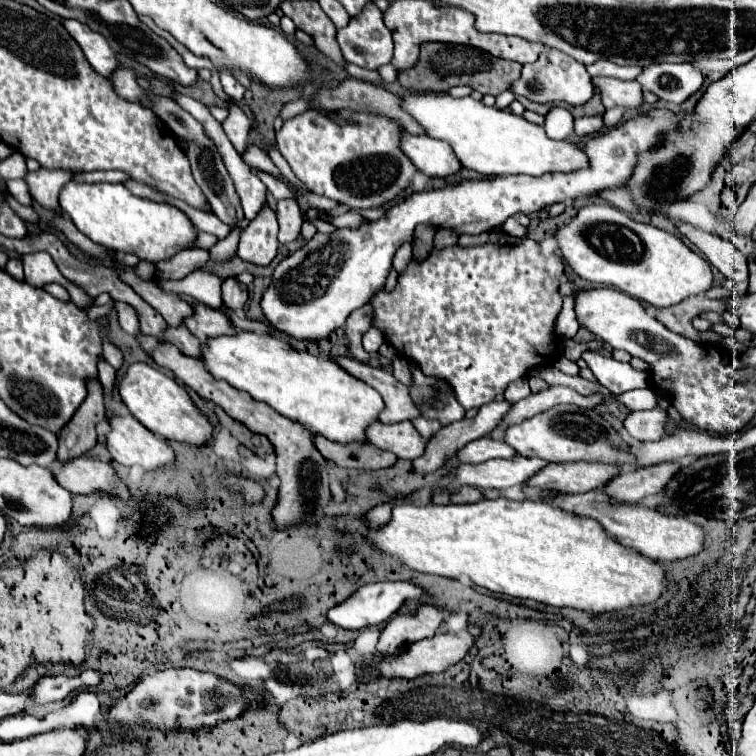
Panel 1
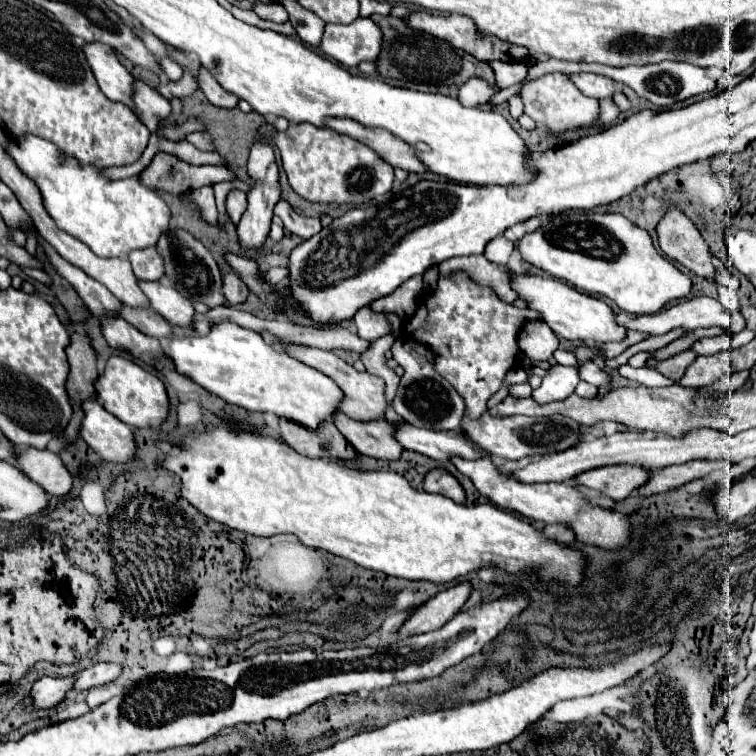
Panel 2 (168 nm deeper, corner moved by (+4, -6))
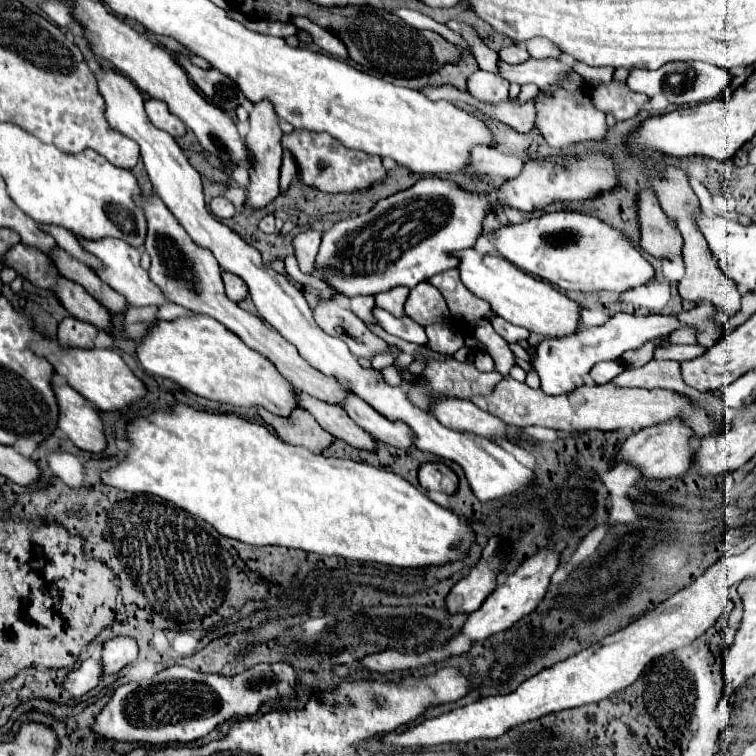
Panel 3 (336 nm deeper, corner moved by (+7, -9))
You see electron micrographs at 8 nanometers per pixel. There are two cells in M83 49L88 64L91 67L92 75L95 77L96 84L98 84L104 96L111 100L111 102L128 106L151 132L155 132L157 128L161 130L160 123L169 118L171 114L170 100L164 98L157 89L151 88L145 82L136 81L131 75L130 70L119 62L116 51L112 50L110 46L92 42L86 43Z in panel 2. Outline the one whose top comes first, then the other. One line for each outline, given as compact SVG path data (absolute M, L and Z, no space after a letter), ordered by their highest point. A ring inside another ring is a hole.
M97 42L86 43L83 49L96 84L104 96L111 102L128 106L137 116L138 111L132 99L136 80L130 70L119 62L116 51Z
M143 81L134 82L132 99L138 111L138 118L148 130L151 132L155 132L157 128L161 130L160 123L171 114L170 100Z

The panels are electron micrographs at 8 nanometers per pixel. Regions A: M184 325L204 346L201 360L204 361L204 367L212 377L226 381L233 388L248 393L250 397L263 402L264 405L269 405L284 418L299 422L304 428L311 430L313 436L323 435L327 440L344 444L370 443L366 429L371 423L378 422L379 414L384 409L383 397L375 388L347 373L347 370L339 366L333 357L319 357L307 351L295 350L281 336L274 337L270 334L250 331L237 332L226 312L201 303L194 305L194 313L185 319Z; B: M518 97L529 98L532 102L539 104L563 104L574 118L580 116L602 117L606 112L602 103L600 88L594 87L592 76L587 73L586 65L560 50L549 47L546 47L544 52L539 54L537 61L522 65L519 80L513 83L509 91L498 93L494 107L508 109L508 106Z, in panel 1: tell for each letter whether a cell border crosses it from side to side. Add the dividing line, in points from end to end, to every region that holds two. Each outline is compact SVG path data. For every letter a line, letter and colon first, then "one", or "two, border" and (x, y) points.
A: two, border (238, 332), (212, 337), (204, 346)
B: two, border (594, 87), (592, 96), (585, 103), (565, 105)

